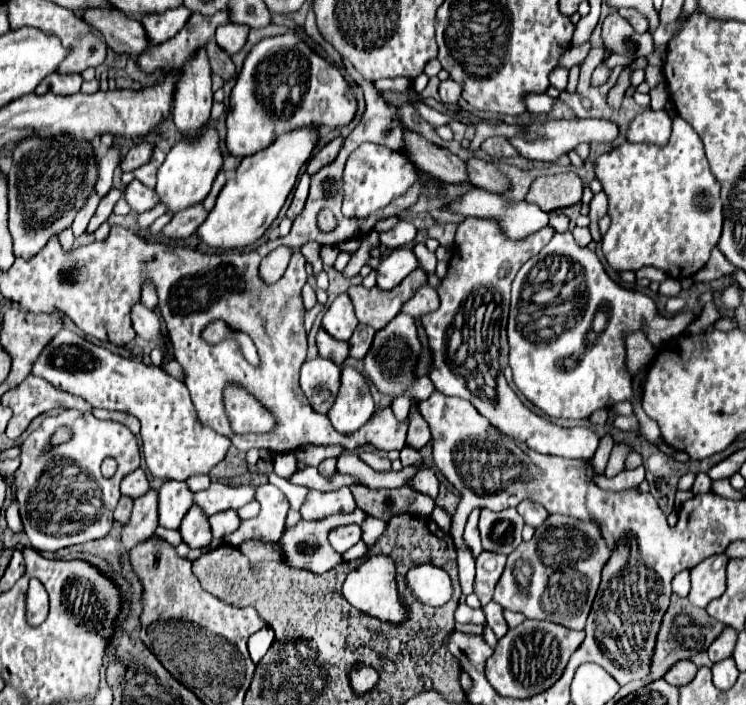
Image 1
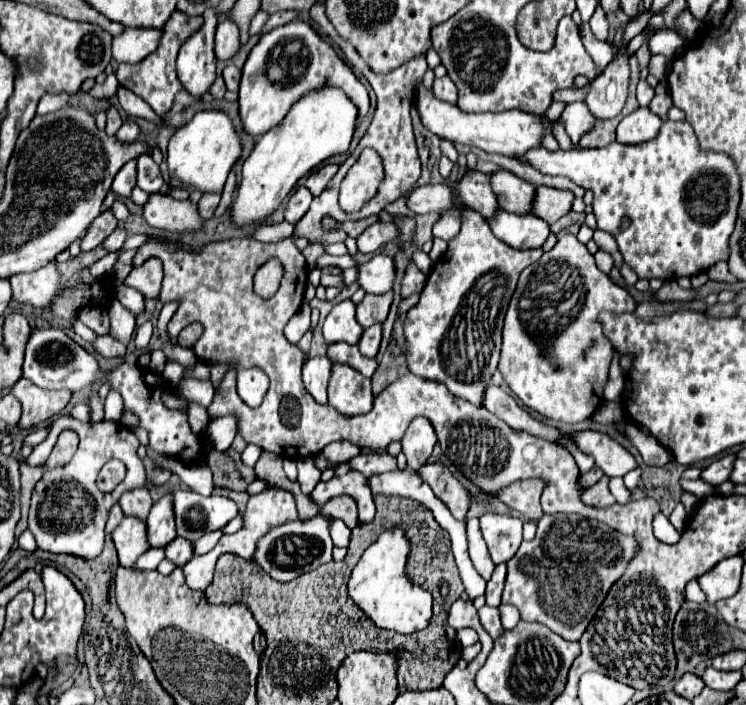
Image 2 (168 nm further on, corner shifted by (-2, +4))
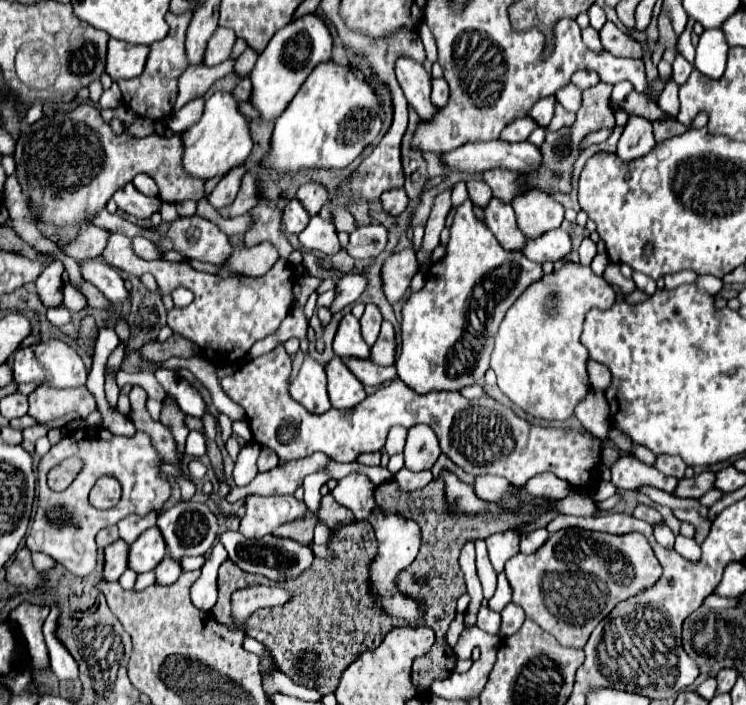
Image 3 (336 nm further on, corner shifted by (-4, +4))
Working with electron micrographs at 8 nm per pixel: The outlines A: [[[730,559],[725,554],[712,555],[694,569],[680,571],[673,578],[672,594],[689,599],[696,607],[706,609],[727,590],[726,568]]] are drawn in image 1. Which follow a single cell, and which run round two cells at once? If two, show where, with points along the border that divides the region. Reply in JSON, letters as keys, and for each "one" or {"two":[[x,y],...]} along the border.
{"A":{"two":[[690,570],[690,589],[685,597]]}}

